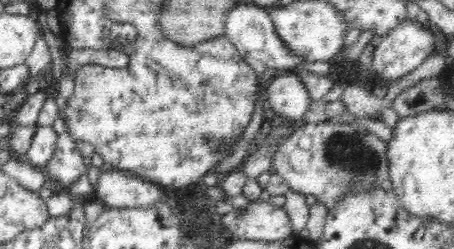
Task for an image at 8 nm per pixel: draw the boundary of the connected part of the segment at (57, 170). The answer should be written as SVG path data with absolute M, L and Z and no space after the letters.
M65 132L58 135L53 157L43 169L48 179L55 180L59 187L66 189L71 182L88 172L89 166L84 164L84 158L75 140Z

